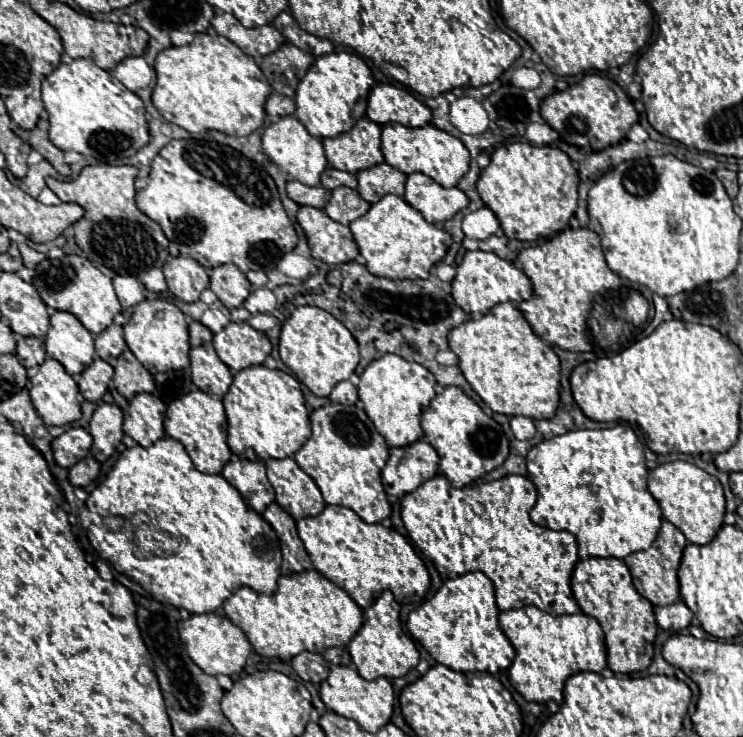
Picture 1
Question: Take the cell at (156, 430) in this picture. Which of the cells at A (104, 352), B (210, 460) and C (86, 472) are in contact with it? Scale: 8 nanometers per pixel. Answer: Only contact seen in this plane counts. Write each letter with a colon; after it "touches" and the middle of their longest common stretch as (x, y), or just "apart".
A: apart
B: touches (163, 420)
C: apart

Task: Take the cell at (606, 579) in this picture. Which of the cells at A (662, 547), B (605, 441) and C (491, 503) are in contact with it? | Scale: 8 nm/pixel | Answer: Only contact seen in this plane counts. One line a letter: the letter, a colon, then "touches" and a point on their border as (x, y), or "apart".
A: touches (633, 584)
B: touches (601, 557)
C: touches (571, 588)

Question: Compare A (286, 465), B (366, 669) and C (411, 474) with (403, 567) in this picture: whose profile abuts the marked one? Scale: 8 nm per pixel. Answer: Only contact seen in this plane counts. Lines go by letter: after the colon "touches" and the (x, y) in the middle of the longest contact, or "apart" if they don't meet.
A: touches (312, 515)
B: touches (381, 594)
C: apart

